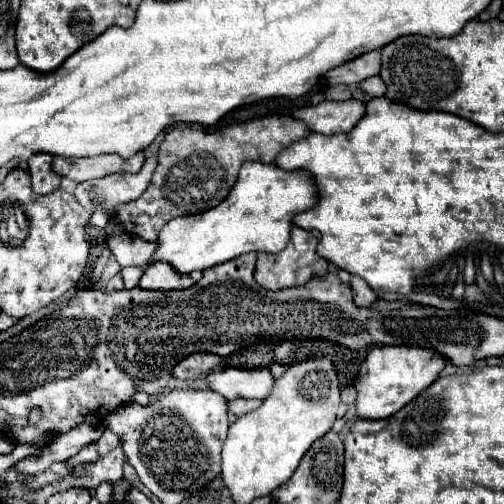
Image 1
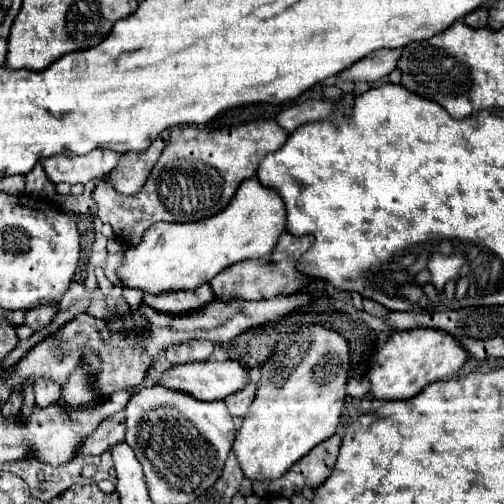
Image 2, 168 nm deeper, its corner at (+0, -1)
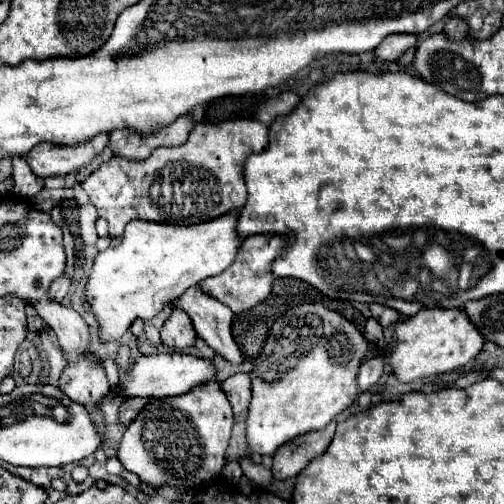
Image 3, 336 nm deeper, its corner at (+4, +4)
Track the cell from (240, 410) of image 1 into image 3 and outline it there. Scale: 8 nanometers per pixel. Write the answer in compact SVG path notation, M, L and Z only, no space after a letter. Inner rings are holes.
M236 373L232 377L228 377L226 381L222 381L222 389L234 409L234 413L242 413L248 411L250 407L250 375L248 373Z

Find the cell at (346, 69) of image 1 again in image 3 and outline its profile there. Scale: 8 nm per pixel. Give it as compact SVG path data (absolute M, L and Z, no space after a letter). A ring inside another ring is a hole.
M394 33L388 35L378 47L376 47L376 57L384 59L384 61L396 61L400 59L410 47L416 45L416 35L408 35L408 33Z

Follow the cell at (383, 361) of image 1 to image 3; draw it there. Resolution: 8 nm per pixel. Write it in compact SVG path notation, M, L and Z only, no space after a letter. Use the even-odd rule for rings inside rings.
M464 307L452 309L422 309L414 317L404 319L396 325L392 337L392 349L386 361L392 365L392 373L400 381L428 379L442 373L450 373L452 369L462 369L468 361L472 361L484 345L484 337L468 319Z

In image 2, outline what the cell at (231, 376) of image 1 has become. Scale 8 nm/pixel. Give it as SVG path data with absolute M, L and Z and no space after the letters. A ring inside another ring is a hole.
M234 360L224 362L194 362L186 366L170 368L162 380L162 386L172 390L184 390L200 400L224 400L230 394L250 384L248 368Z

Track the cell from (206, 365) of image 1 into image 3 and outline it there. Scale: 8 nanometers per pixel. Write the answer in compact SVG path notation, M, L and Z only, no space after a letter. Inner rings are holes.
M172 307L172 315L162 325L162 343L170 349L182 349L192 347L196 339L198 337L190 317L182 309Z

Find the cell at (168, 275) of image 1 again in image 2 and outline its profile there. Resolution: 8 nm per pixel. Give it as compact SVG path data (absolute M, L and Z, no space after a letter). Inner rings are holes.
M210 284L198 286L196 290L180 290L180 292L160 292L160 294L146 294L144 302L148 306L164 310L166 314L180 314L188 310L198 310L200 306L206 306L214 298L214 290Z

